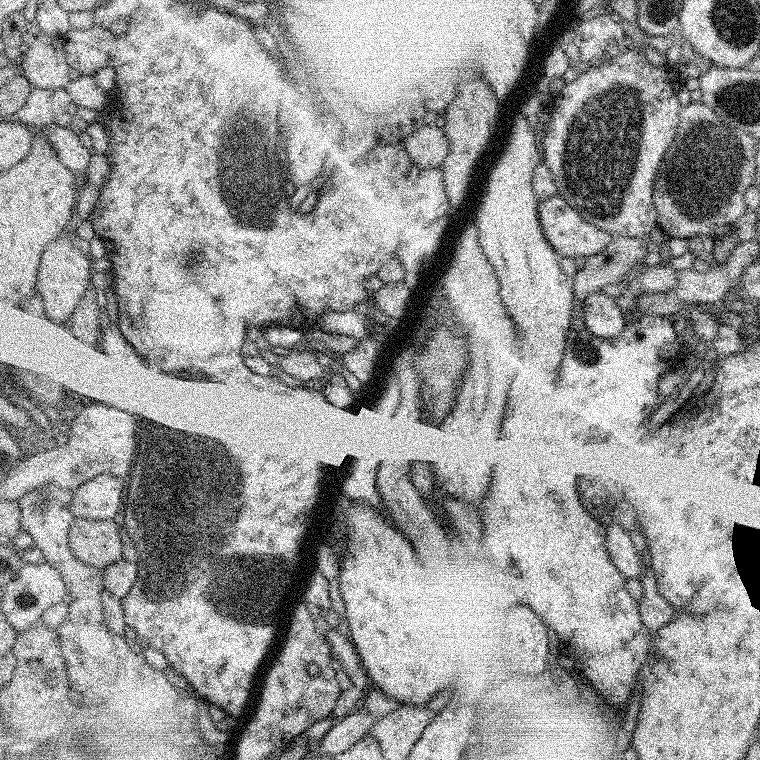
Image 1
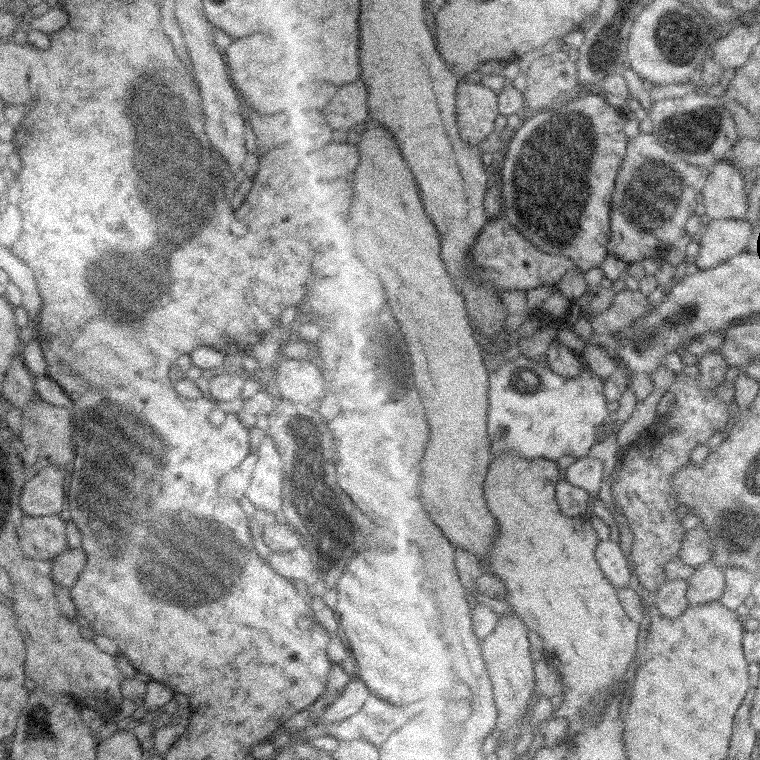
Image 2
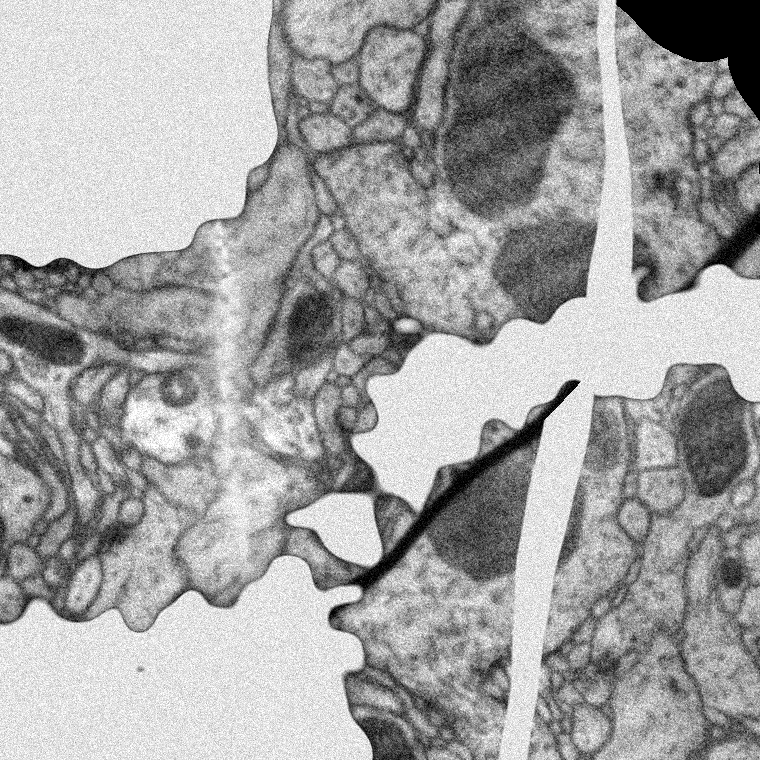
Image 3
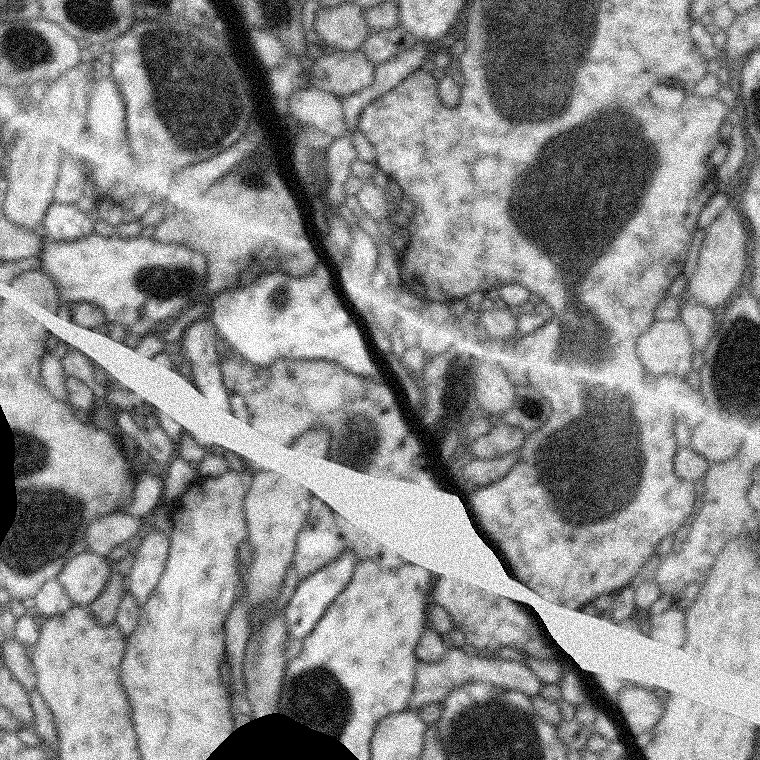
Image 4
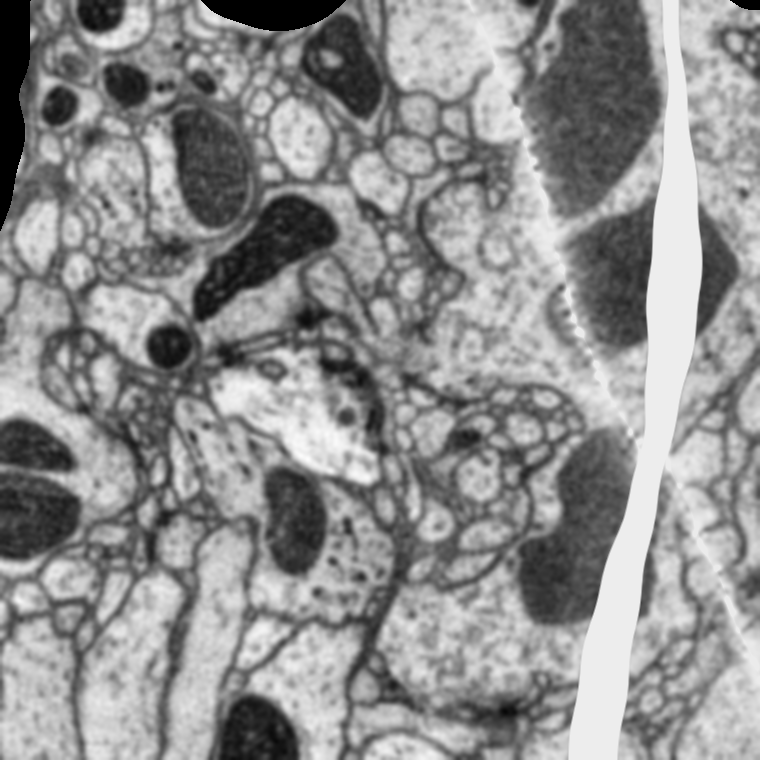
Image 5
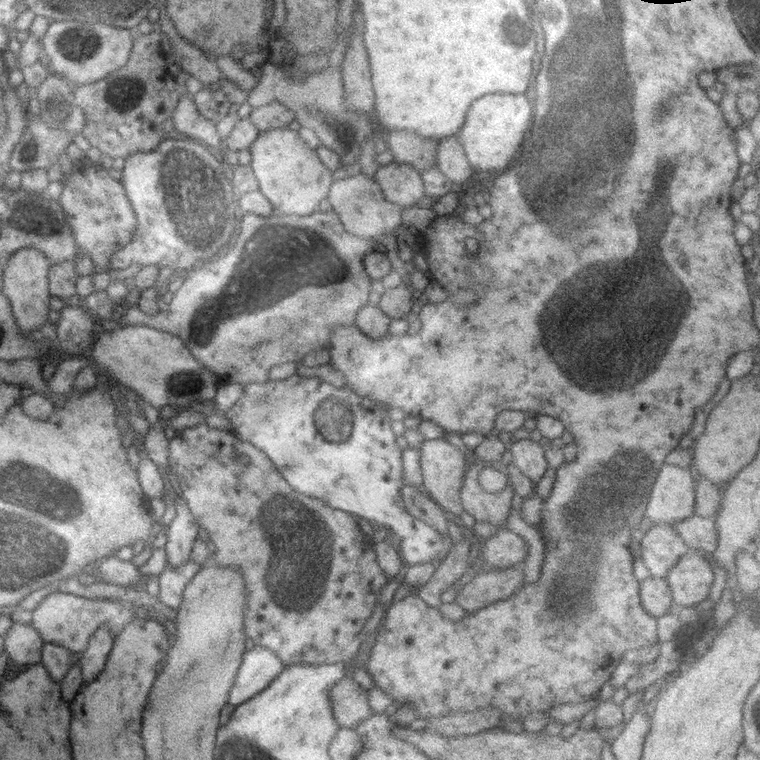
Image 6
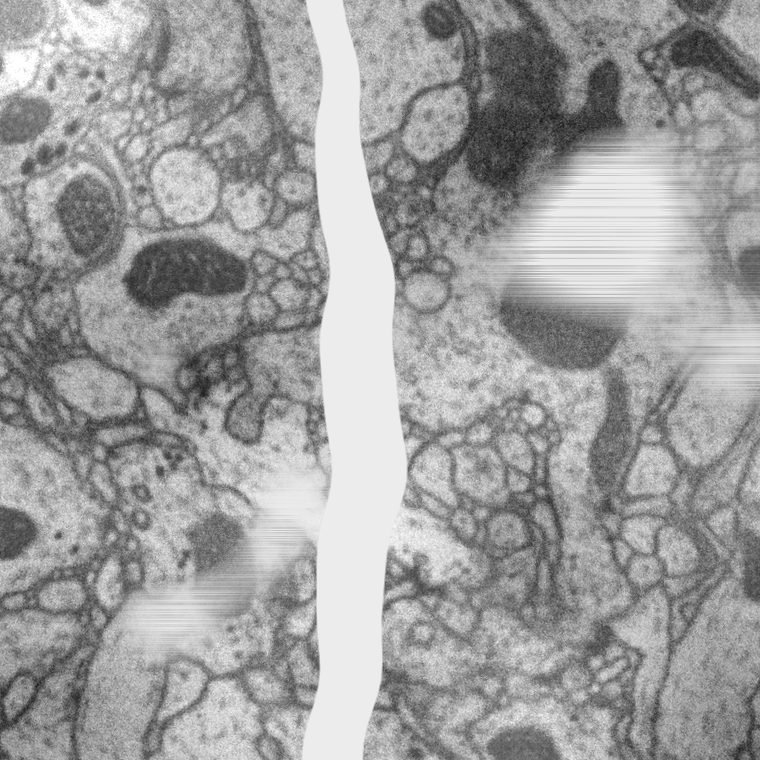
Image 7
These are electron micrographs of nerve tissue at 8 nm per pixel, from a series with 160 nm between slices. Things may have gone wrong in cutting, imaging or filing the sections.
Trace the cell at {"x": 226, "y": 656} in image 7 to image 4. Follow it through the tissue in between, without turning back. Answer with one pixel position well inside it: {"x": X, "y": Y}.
{"x": 393, "y": 444}

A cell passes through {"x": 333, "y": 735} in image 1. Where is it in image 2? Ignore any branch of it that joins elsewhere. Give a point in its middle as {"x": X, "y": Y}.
{"x": 356, "y": 694}

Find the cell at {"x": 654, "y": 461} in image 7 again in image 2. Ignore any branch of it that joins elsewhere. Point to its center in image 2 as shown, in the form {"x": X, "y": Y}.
{"x": 46, "y": 433}

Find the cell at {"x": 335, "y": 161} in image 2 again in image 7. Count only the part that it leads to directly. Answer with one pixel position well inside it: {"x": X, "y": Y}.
{"x": 297, "y": 188}

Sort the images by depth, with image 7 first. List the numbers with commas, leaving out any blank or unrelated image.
7, 6, 5, 4, 3, 2, 1

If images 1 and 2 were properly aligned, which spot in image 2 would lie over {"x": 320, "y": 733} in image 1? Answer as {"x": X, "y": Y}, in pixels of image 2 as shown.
{"x": 306, "y": 727}

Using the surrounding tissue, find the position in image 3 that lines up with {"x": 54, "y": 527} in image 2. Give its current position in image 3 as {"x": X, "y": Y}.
{"x": 652, "y": 483}

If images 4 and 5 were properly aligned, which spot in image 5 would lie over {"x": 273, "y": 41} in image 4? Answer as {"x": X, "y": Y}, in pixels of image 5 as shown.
{"x": 356, "y": 111}

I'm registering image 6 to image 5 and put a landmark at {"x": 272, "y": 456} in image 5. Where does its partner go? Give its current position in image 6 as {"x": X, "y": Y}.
{"x": 279, "y": 490}

